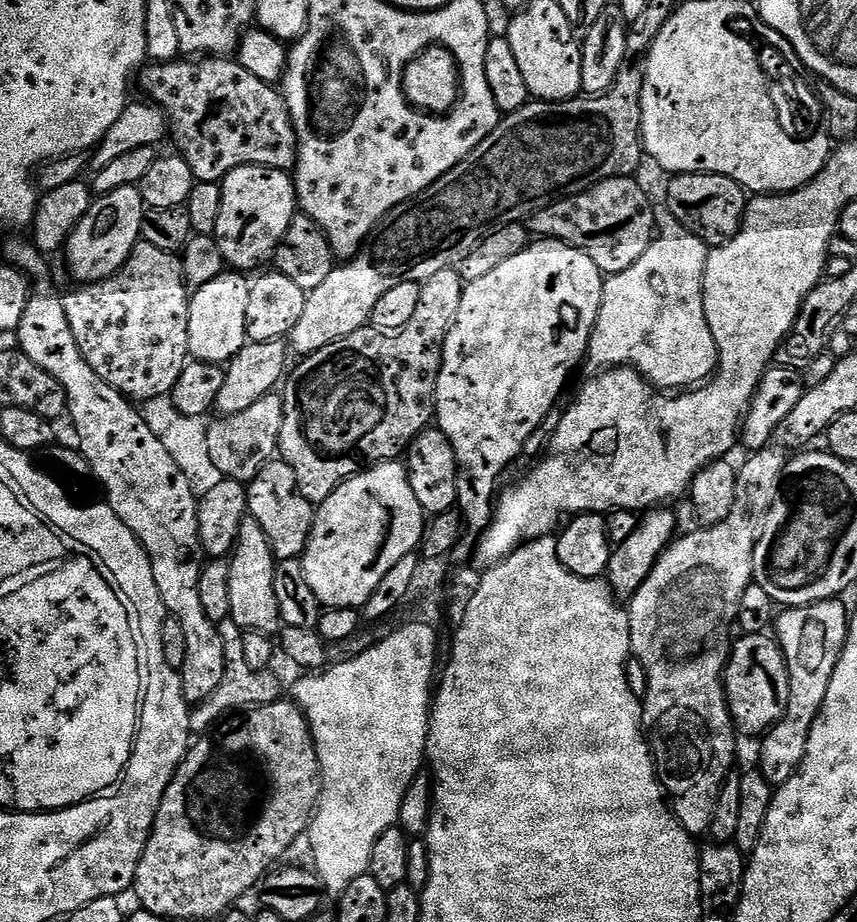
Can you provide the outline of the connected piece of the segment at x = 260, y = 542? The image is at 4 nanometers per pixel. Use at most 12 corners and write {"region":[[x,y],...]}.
{"region":[[244,517],[230,556],[230,610],[243,630],[276,634],[278,557]]}

